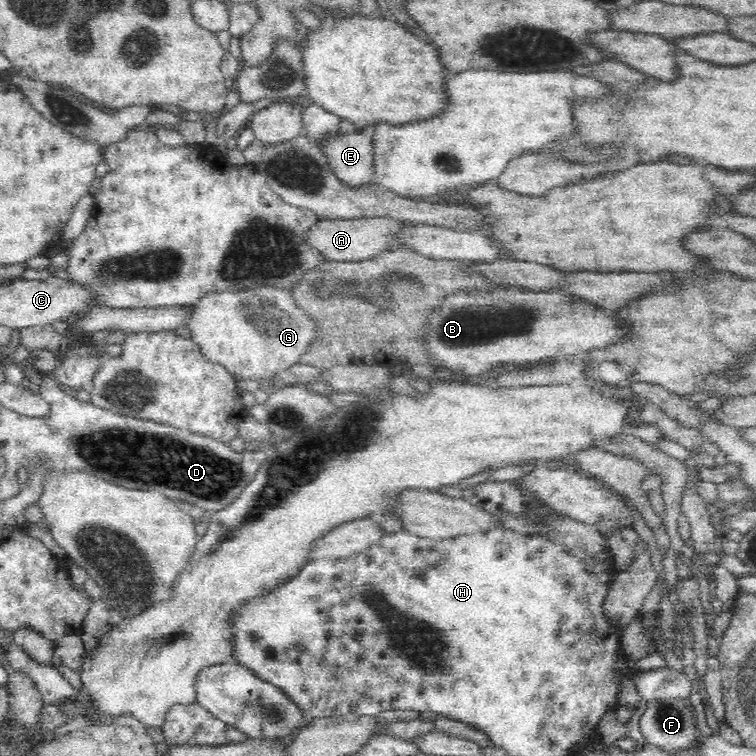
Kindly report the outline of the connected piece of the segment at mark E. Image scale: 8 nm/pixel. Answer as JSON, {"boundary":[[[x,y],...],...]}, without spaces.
{"boundary":[[[361,131],[342,133],[321,143],[329,167],[348,188],[364,188],[374,183],[373,138]]]}

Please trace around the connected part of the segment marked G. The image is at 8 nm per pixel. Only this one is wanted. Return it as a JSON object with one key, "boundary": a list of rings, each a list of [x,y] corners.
{"boundary":[[[268,286],[208,293],[195,304],[187,327],[208,360],[225,366],[240,381],[268,380],[270,385],[278,373],[301,363],[319,333],[317,322],[298,306],[292,291]]]}

